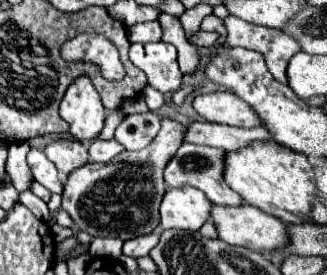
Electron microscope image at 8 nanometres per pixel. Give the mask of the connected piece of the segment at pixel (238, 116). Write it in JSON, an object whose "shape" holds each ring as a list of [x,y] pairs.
{"shape":[[[206,93],[194,99],[194,109],[206,121],[232,125],[232,127],[258,127],[264,125],[260,115],[234,93]]]}

